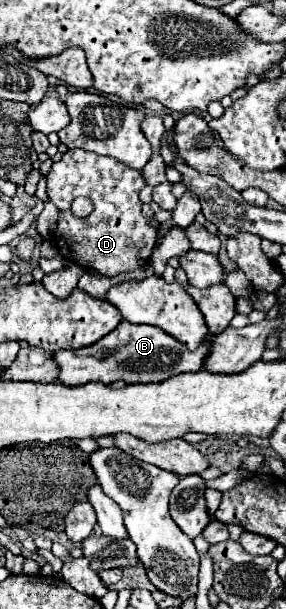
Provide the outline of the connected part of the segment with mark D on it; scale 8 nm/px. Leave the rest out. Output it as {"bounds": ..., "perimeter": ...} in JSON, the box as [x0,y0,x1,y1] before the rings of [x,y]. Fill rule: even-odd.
{"bounds":[46,148,156,276],"perimeter":[[[80,148],[68,150],[60,162],[52,164],[46,178],[48,198],[60,210],[58,228],[54,232],[60,256],[104,276],[116,276],[146,266],[156,244],[156,228],[142,216],[138,192],[144,186],[146,180],[142,170],[128,168],[114,158],[98,156]],[[78,196],[86,196],[94,202],[94,212],[84,220],[70,214],[70,204]]]}

